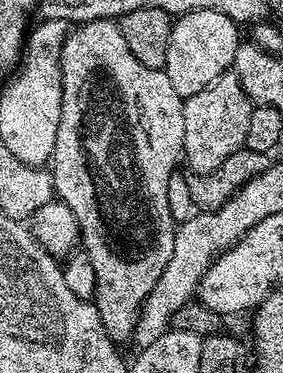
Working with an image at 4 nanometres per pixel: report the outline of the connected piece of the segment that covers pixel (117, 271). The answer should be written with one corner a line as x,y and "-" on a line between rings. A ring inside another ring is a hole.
71,202
68,208
75,213
75,219
79,221
81,249
89,256
89,261
93,263
93,273
97,276
97,288
93,301
101,316
101,324
112,342
126,343
132,332
135,331
137,316
139,309
143,306
143,301
153,290
157,276
161,276
161,272
165,270
165,266
161,266
161,264
165,264
163,260
169,258
169,256
165,256
167,250
161,252
159,258
147,258
147,260
135,262
135,264
133,262
123,264
105,248
105,236
103,236
101,222
99,222
99,216
103,216
103,212
105,212
105,204
100,210
83,210
83,206
75,206
75,202

